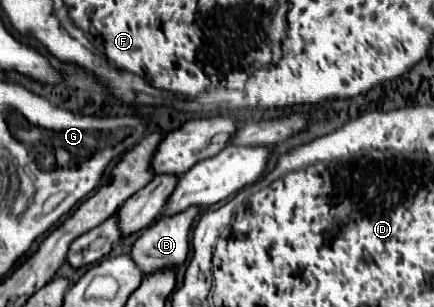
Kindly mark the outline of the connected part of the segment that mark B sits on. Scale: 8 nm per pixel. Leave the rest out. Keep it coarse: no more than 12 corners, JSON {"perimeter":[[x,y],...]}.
{"perimeter":[[200,206],[160,218],[130,254],[144,274],[180,266]]}

